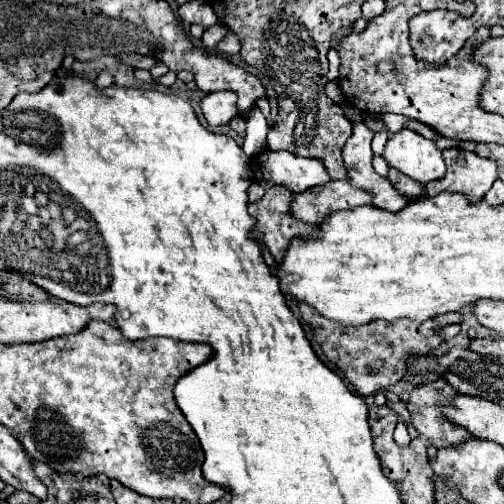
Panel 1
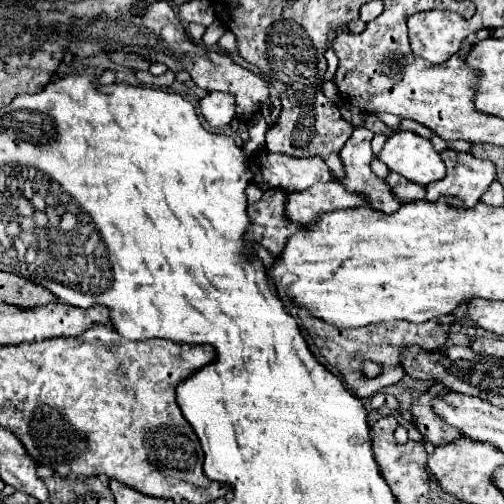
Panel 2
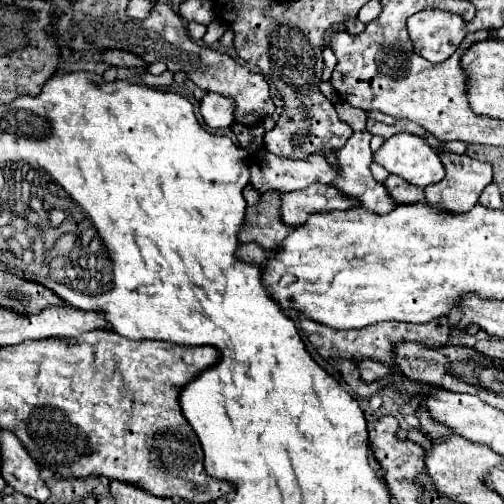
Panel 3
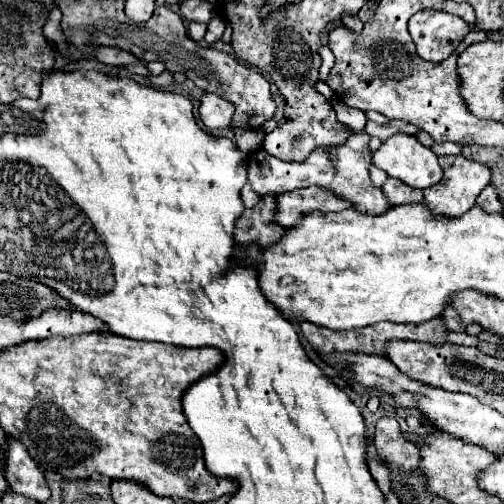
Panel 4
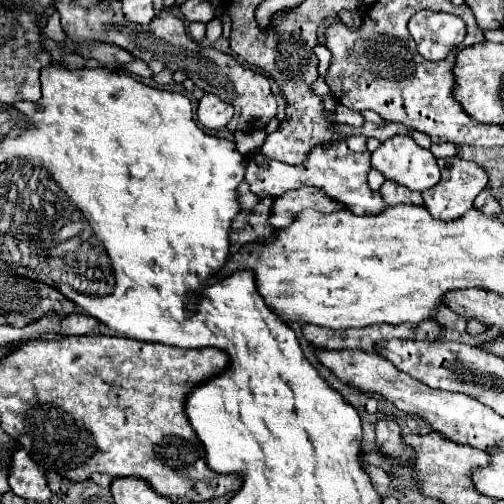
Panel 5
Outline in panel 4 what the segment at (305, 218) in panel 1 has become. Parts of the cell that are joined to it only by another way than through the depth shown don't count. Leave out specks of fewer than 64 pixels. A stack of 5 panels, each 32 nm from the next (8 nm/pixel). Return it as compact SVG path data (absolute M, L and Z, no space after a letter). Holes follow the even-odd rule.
M308 186L292 192L284 192L276 198L276 216L274 222L282 228L290 228L304 216L304 212L340 212L348 208L346 200L328 194L328 190L320 186Z

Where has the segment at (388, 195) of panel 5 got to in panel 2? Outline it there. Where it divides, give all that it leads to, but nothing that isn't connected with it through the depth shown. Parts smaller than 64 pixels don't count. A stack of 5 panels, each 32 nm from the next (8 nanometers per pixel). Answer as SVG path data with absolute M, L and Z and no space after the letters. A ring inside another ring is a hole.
M390 172L386 178L392 194L400 202L414 202L414 200L424 200L424 188L418 184L412 184L410 180L404 180L404 176L396 176L396 172Z

